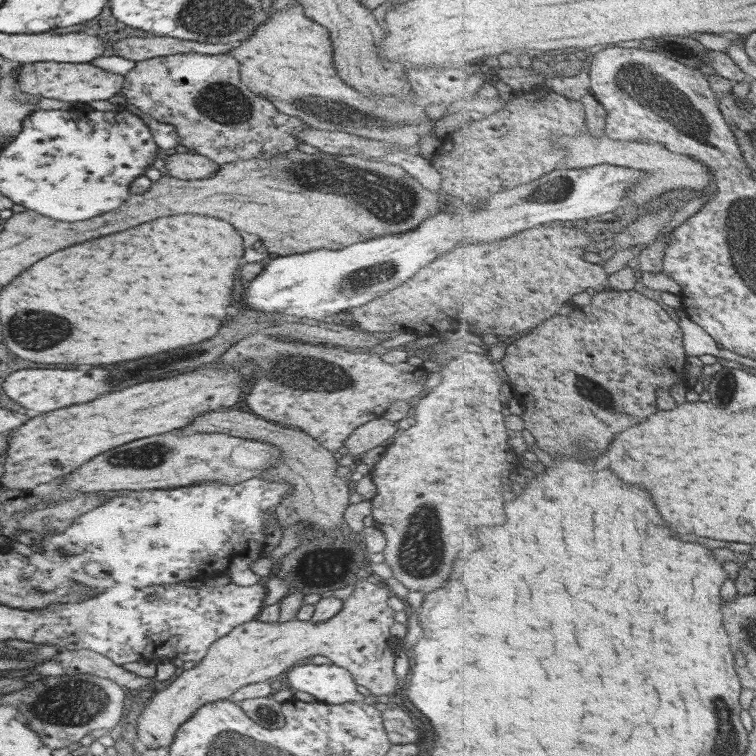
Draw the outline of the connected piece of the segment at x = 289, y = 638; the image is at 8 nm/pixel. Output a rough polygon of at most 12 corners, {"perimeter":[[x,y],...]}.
{"perimeter":[[385,585],[321,623],[256,619],[209,645],[137,715],[168,747],[209,702],[321,655],[382,700],[401,689]]}

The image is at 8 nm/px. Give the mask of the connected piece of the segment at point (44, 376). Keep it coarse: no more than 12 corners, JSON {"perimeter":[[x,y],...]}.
{"perimeter":[[29,368],[1,389],[27,410],[51,412],[113,392],[101,368]]}

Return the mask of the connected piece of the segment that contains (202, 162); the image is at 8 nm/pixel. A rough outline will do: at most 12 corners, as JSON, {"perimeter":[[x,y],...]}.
{"perimeter":[[175,153],[164,162],[179,180],[211,178],[216,162],[197,153]]}

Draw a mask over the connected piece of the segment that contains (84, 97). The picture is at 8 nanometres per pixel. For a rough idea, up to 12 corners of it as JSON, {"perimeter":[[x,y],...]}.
{"perimeter":[[89,63],[17,68],[19,91],[65,102],[107,100],[123,75]]}

